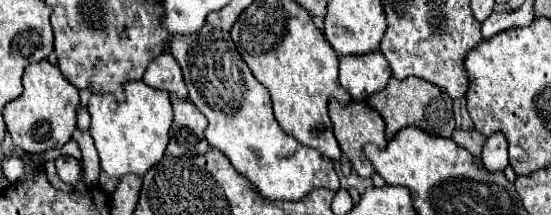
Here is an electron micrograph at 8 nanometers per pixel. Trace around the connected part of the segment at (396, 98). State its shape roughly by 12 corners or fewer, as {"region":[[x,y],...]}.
{"region":[[391,77],[367,105],[387,141],[403,127],[455,131],[451,97],[419,77]]}

